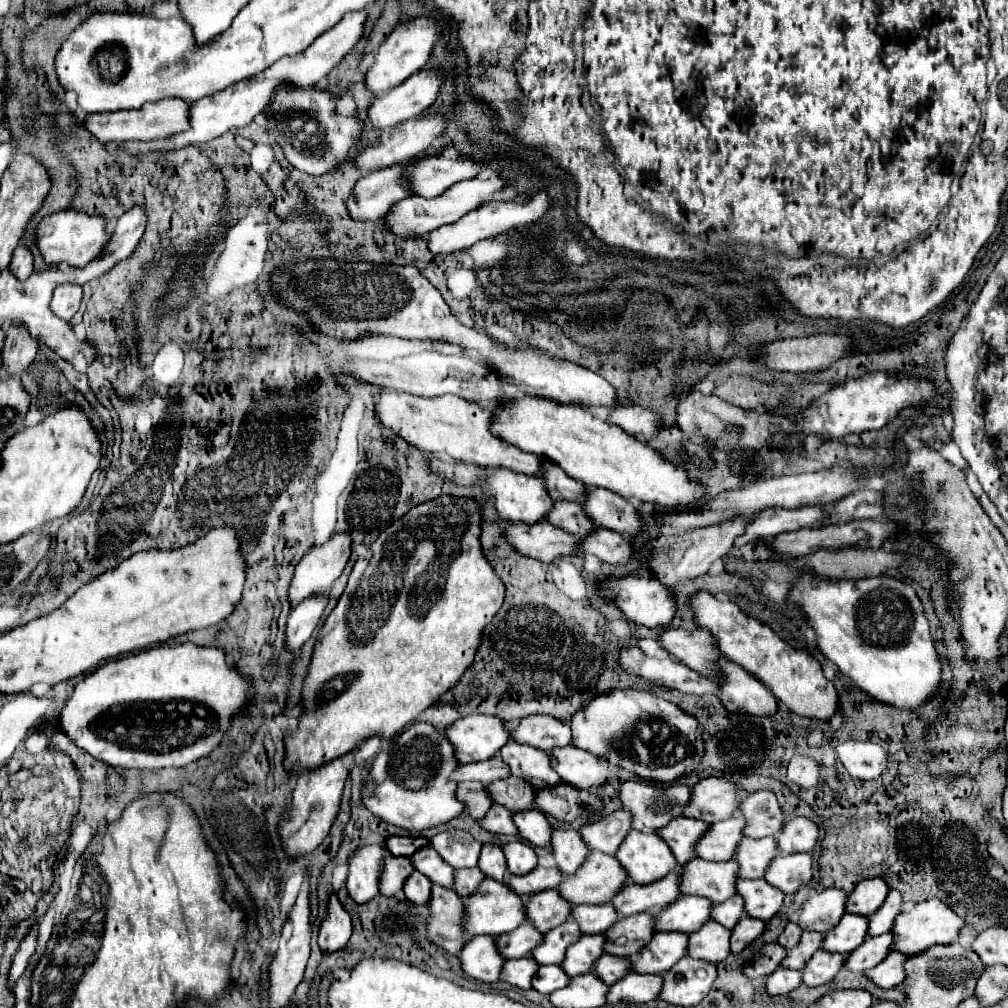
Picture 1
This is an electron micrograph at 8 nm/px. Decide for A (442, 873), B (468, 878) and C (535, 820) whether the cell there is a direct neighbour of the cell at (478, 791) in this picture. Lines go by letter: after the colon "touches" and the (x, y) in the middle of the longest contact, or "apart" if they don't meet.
A: apart
B: apart
C: apart

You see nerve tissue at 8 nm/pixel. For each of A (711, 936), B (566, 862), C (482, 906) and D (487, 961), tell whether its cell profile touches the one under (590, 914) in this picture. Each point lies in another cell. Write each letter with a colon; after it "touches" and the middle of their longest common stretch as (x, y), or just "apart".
A: apart
B: apart
C: apart
D: apart

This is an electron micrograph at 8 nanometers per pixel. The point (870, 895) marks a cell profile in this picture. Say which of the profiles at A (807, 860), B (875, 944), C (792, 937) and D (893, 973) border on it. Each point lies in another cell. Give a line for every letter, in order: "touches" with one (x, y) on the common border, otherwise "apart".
A: apart
B: apart
C: apart
D: apart

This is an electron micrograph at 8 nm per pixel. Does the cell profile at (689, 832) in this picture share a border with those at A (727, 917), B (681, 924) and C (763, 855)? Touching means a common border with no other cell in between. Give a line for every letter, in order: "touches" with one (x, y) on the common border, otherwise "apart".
A: apart
B: apart
C: apart

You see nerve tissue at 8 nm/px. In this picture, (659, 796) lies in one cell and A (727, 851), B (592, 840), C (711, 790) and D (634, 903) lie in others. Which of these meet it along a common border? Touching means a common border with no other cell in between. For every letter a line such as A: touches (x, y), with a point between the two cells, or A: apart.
A: apart
B: touches (631, 816)
C: touches (689, 802)
D: apart

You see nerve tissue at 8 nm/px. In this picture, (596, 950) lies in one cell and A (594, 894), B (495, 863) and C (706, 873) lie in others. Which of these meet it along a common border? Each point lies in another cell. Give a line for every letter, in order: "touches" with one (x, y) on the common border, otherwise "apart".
A: apart
B: apart
C: apart

